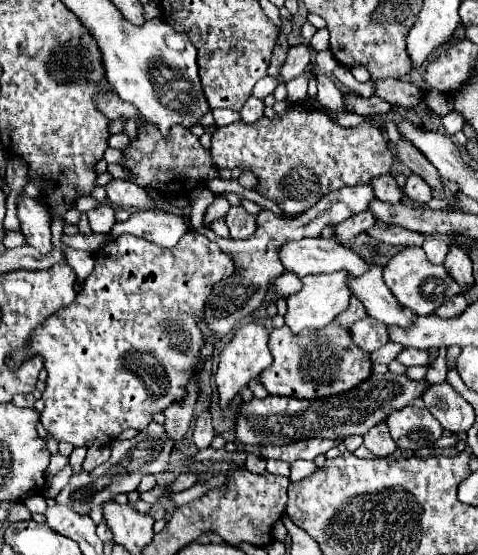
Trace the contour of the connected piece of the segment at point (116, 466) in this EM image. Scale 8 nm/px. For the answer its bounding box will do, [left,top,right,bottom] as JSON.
[56,421,174,515]

